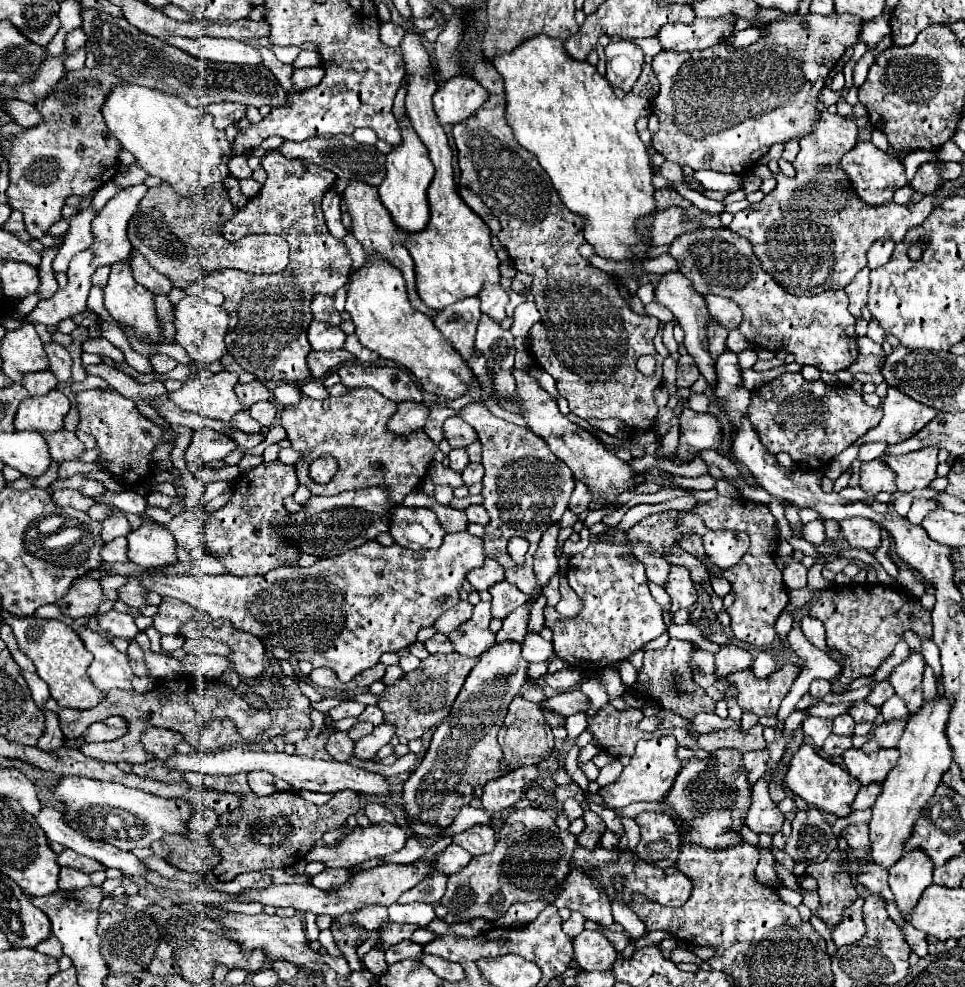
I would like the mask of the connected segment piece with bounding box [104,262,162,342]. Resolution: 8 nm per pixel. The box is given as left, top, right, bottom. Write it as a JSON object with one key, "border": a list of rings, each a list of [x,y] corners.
{"border":[[[118,262],[118,264],[112,266],[108,284],[104,286],[104,306],[116,322],[134,326],[136,338],[140,338],[140,334],[142,334],[142,336],[148,336],[154,342],[162,342],[162,328],[156,322],[156,310],[154,310],[152,294],[150,294],[150,290],[146,290],[144,286],[140,286],[132,278],[132,270],[130,270],[128,262]]]}

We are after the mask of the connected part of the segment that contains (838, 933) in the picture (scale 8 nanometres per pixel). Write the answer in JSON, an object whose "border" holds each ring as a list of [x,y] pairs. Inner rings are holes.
{"border":[[[862,898],[852,902],[844,910],[842,920],[830,928],[830,934],[832,934],[832,940],[834,940],[836,946],[852,944],[858,938],[862,938],[862,934],[866,932],[866,926],[864,926],[864,920],[862,920],[862,904],[864,904]]]}

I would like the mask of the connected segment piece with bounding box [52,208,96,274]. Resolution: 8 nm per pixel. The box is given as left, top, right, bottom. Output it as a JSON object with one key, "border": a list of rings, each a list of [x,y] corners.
{"border":[[[90,208],[78,212],[72,220],[70,220],[70,230],[64,236],[64,244],[58,252],[58,256],[52,262],[52,270],[54,274],[66,272],[68,264],[72,260],[74,254],[86,250],[92,244],[92,232],[90,232],[90,222],[96,216],[96,212],[92,212]]]}

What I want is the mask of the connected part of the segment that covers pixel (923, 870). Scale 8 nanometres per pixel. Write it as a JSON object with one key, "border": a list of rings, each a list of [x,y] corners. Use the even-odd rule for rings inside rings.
{"border":[[[910,850],[910,854],[904,854],[904,858],[890,868],[888,882],[902,914],[912,912],[918,898],[932,882],[932,870],[934,864],[922,854],[922,850]]]}

